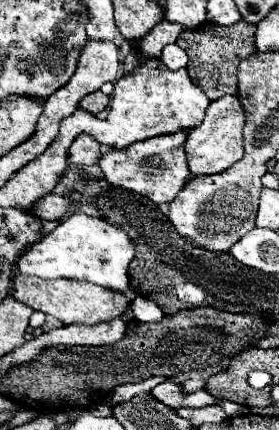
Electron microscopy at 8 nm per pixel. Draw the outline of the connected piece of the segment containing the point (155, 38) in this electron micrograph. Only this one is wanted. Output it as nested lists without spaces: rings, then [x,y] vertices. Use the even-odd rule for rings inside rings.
[[[161,21],[141,39],[141,43],[139,43],[141,51],[147,57],[159,57],[161,49],[169,43],[175,43],[179,33],[183,33],[183,31],[185,31],[185,27],[181,27],[181,25],[175,25],[171,21]]]

